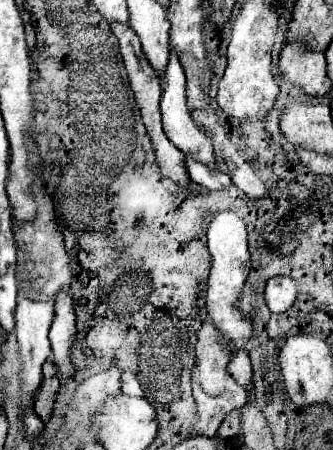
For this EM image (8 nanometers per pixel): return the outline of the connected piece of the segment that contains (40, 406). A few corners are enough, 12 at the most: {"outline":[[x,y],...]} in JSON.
{"outline":[[43,364],[43,382],[33,398],[41,420],[51,414],[59,390],[57,366]]}

